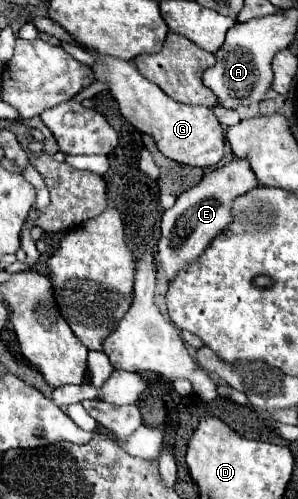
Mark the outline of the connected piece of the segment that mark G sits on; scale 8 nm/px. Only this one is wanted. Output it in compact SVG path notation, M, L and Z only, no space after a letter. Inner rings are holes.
M92 53L98 63L92 67L98 81L110 83L110 91L118 101L122 117L138 131L150 135L160 153L172 161L192 167L212 167L226 155L224 129L214 117L212 109L202 105L184 105L168 97L158 85L138 73L138 69L120 59L112 59L100 53Z

